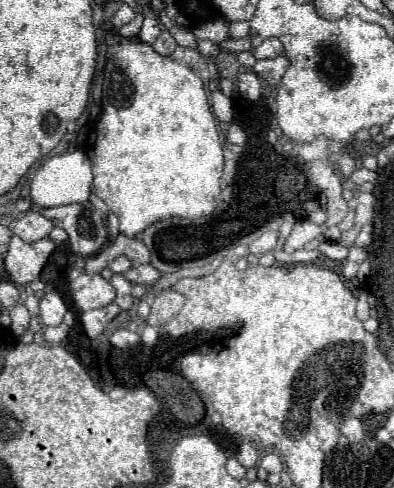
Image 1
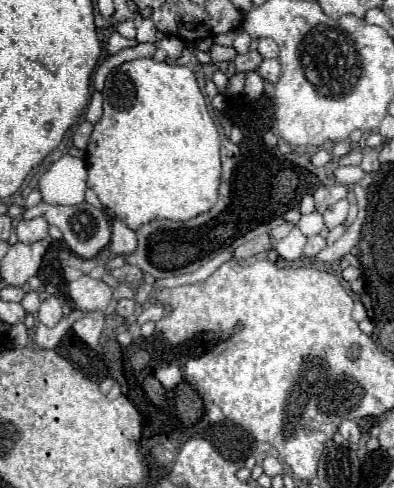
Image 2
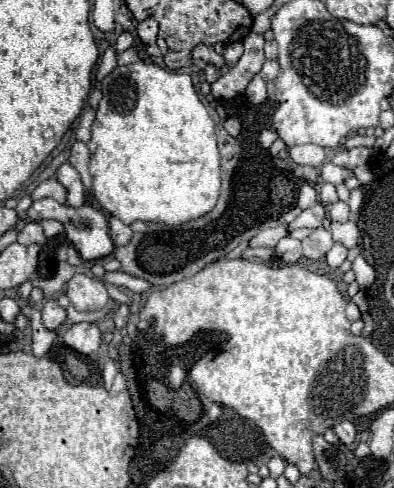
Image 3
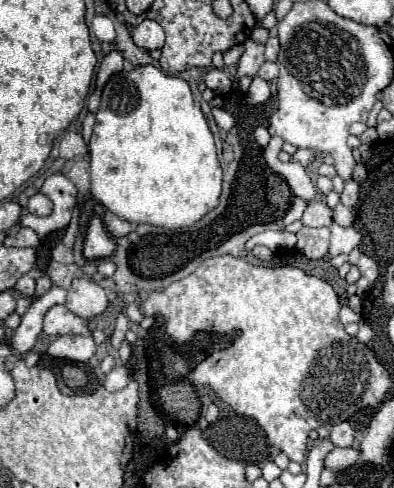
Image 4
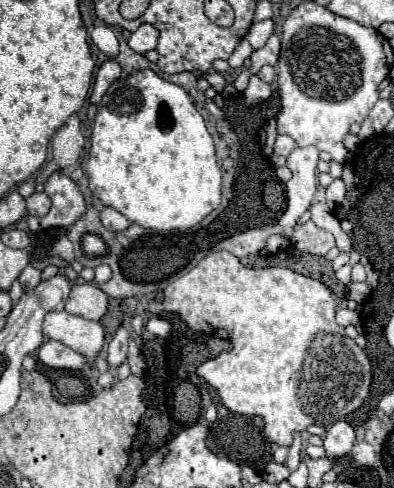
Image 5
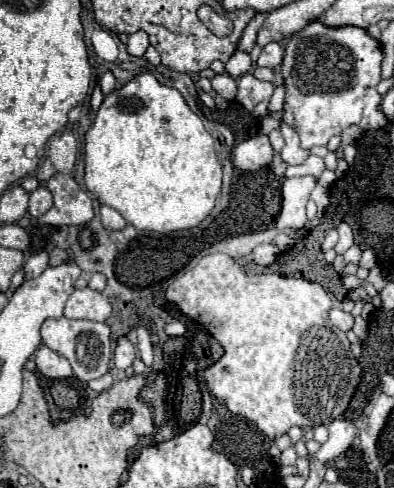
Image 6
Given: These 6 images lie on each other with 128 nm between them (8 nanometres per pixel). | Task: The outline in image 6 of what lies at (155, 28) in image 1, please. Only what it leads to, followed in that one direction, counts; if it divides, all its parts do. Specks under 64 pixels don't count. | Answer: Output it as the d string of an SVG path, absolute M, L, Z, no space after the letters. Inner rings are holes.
M138 30L138 32L130 34L126 48L128 48L128 52L130 52L132 56L144 56L148 44L150 44L150 42L148 42L148 34L146 34L144 30Z

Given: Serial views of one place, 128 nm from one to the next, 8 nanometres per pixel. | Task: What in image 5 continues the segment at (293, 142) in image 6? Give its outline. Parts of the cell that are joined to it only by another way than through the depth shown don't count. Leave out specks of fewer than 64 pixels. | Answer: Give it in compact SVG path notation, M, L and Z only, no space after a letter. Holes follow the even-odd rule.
M296 148L290 156L286 166L292 170L292 178L286 182L288 194L288 208L280 218L282 228L292 228L298 218L308 210L314 192L316 192L316 164L318 164L318 150L302 150Z

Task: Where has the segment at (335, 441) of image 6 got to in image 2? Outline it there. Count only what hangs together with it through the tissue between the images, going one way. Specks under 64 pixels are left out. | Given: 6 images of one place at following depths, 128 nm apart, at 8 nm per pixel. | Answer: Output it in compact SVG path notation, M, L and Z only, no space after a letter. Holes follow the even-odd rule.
M352 420L342 422L340 428L338 428L338 432L340 432L346 440L350 440L350 442L358 442L358 440L360 440L360 428L358 428L358 424L352 422Z

